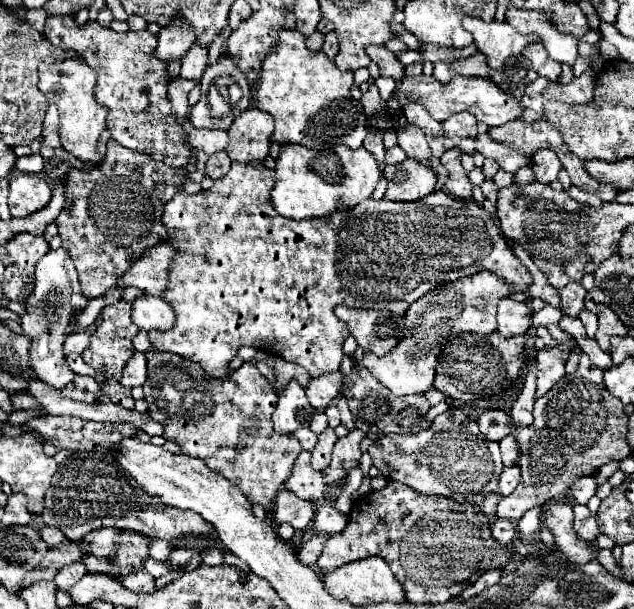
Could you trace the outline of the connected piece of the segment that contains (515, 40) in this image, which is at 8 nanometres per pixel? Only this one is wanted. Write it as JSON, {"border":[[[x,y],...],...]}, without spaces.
{"border":[[[463,17],[461,23],[475,41],[475,47],[487,57],[491,69],[499,69],[505,59],[519,55],[529,43],[539,41],[537,35],[519,35],[507,21],[485,23],[477,17]]]}

